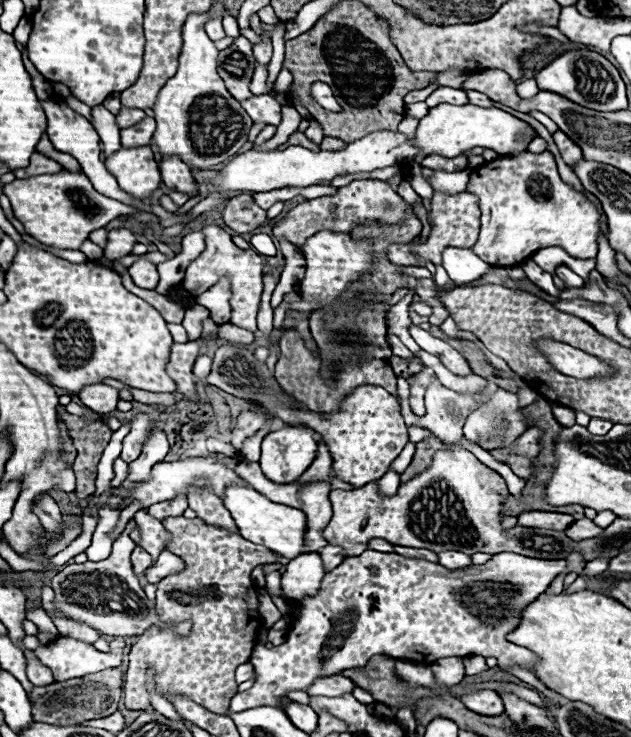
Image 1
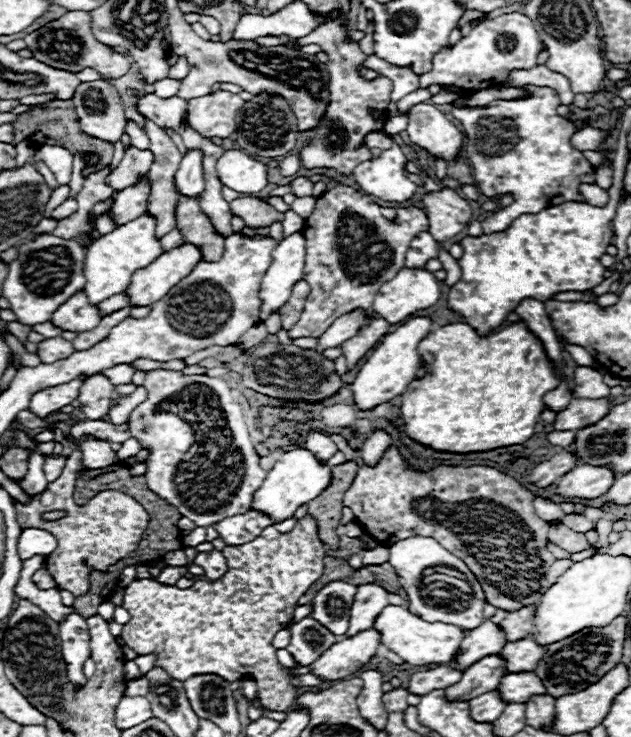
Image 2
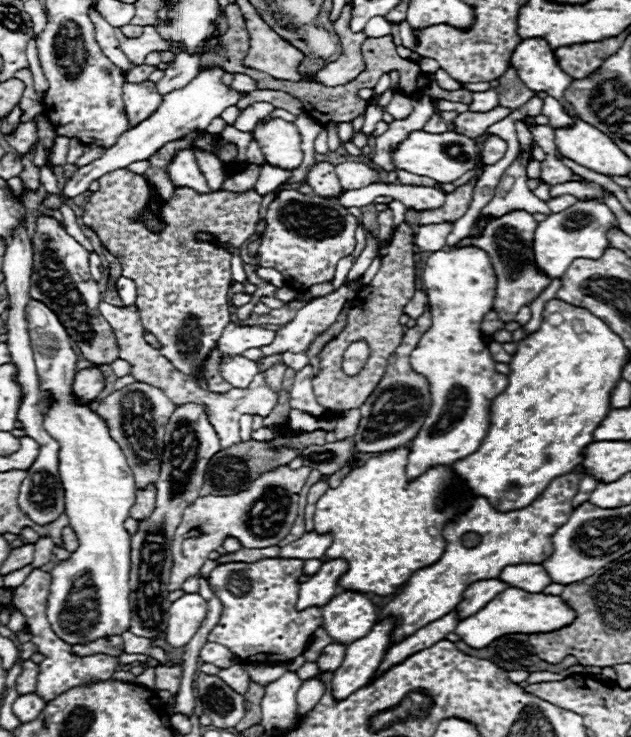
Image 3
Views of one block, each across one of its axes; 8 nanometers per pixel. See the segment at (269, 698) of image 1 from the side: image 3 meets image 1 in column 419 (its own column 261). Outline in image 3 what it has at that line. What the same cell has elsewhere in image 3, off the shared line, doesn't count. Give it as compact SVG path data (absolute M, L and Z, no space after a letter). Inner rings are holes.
M264 558L258 562L226 562L216 566L210 572L210 584L212 590L216 590L216 596L222 602L222 616L218 626L208 634L208 642L218 642L226 646L232 654L236 654L242 662L256 662L256 664L268 664L268 662L288 662L296 656L300 656L316 632L316 628L322 626L322 610L320 608L306 608L306 612L296 610L298 600L298 578L302 576L304 560L296 558Z

